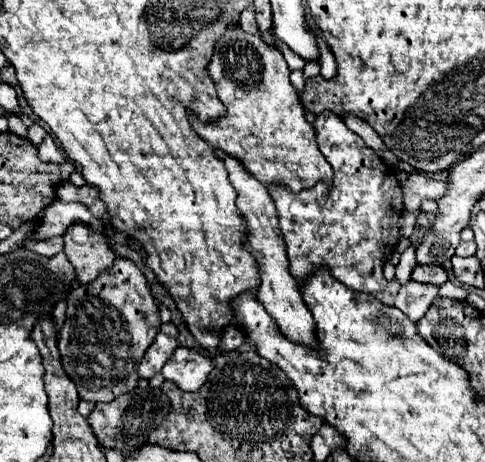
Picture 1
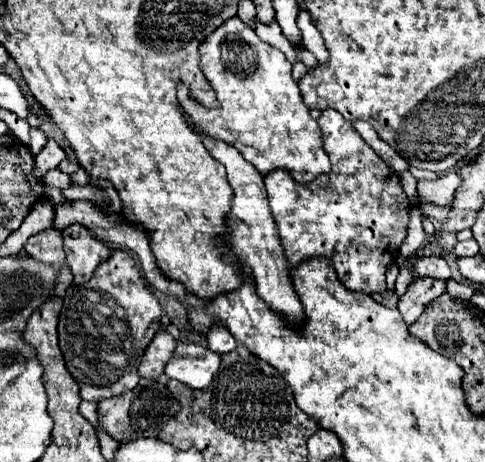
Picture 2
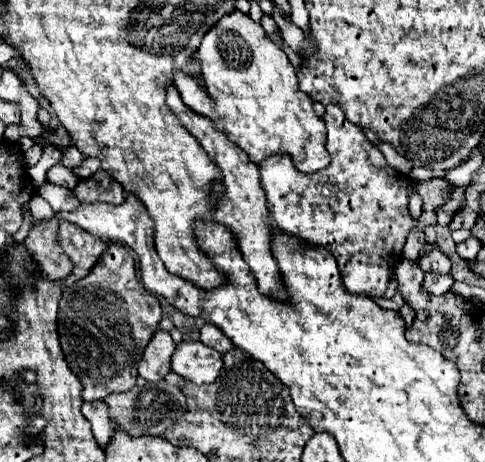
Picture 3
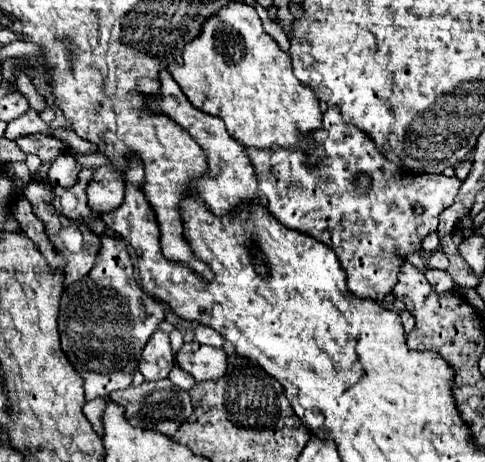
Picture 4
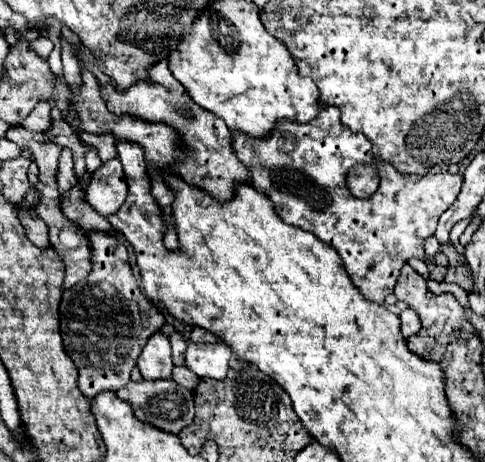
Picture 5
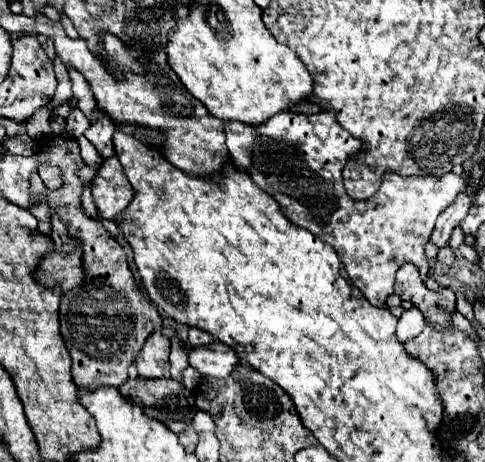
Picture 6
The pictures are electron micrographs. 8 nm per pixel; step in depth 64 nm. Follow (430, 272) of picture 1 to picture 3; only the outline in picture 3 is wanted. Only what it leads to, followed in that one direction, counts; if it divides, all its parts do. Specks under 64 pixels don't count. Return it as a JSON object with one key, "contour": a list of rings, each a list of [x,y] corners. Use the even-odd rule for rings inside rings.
{"contour":[[[432,248],[428,254],[424,254],[418,262],[418,266],[424,272],[438,272],[438,274],[446,274],[450,272],[450,258],[440,250],[440,248]]]}

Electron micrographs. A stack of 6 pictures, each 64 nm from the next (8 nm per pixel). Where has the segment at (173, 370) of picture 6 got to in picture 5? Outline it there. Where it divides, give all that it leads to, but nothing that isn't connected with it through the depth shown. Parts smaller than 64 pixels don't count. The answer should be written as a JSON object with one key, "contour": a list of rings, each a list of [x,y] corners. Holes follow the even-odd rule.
{"contour":[[[174,332],[174,334],[170,334],[170,344],[172,344],[172,360],[174,360],[174,366],[184,366],[186,340],[178,332]]]}

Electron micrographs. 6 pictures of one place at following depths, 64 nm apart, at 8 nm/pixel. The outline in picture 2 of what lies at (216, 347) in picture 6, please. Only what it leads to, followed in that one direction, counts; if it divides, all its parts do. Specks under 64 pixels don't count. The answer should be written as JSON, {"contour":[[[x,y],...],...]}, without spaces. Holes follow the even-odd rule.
{"contour":[[[180,342],[164,372],[166,376],[180,380],[190,388],[206,388],[212,382],[212,376],[218,372],[218,368],[220,354],[200,344]]]}

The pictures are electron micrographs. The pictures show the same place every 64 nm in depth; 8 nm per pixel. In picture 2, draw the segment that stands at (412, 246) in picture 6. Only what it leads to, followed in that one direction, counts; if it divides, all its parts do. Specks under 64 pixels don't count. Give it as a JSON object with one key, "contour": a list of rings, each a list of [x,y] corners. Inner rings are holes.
{"contour":[[[328,108],[322,112],[317,122],[322,132],[324,150],[332,162],[332,172],[318,176],[316,180],[312,180],[312,184],[296,184],[296,180],[292,180],[288,172],[280,172],[280,168],[264,176],[268,204],[282,238],[284,254],[290,264],[298,264],[300,260],[312,256],[326,256],[334,262],[336,274],[348,290],[364,292],[370,296],[382,294],[386,290],[384,274],[398,256],[410,220],[400,176],[394,170],[390,170],[390,166],[364,142],[364,138],[348,120],[344,120],[340,112]]]}

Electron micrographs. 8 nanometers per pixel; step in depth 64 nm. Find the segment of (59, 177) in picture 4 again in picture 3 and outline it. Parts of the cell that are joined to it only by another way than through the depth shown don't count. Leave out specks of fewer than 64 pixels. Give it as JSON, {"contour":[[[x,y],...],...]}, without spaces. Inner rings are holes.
{"contour":[[[58,162],[50,174],[58,174],[56,178],[52,176],[52,182],[54,184],[60,184],[60,186],[78,186],[80,178],[76,176],[76,172],[72,168],[66,168],[62,162]]]}

